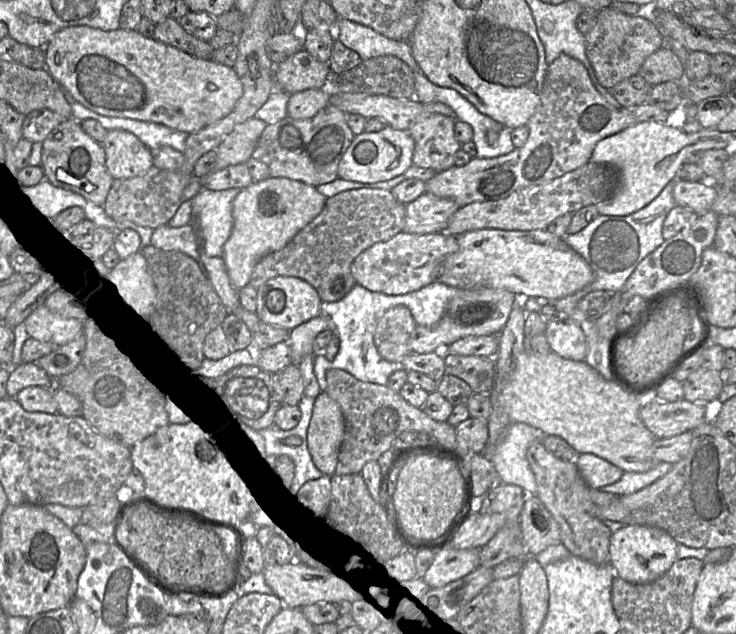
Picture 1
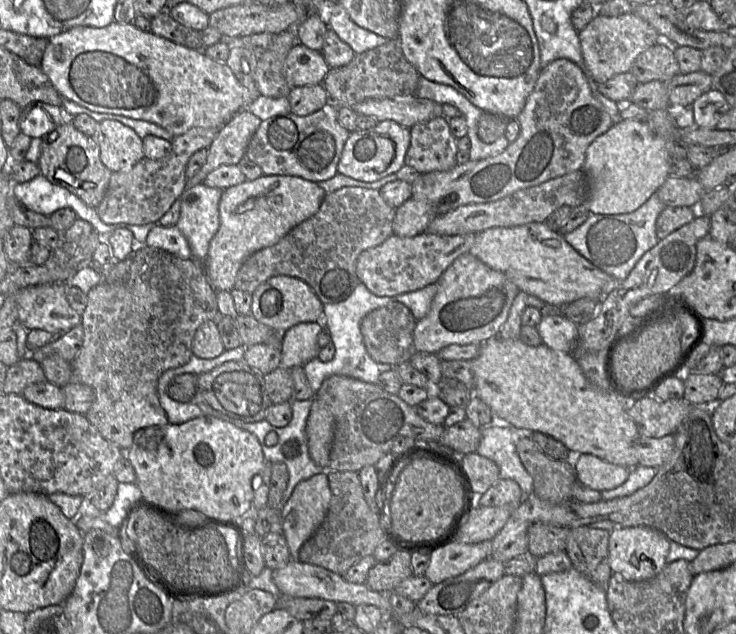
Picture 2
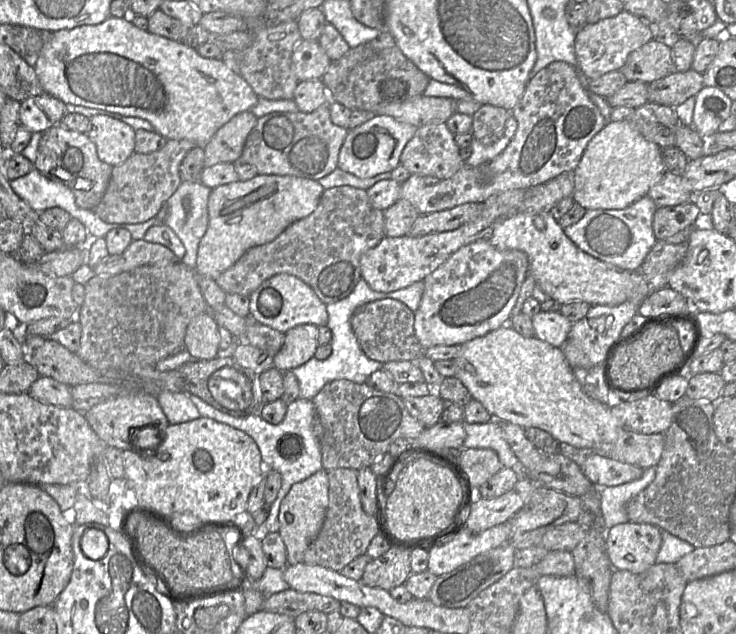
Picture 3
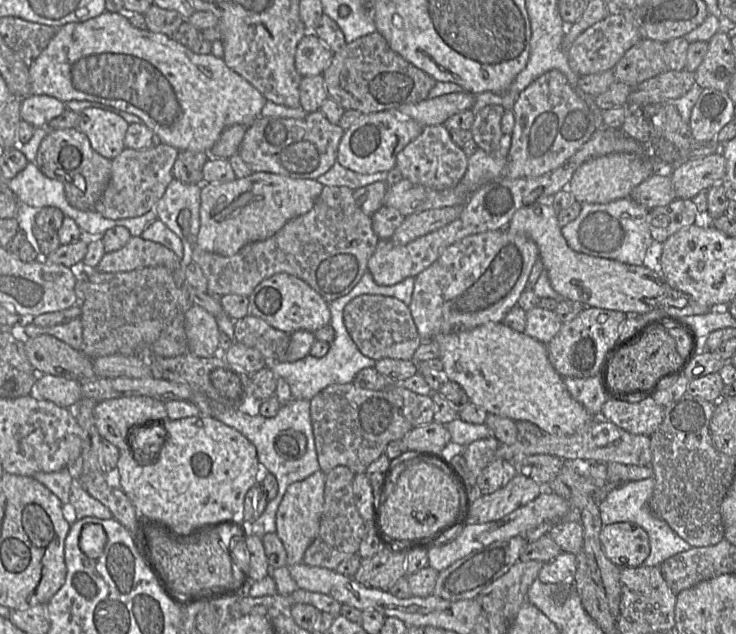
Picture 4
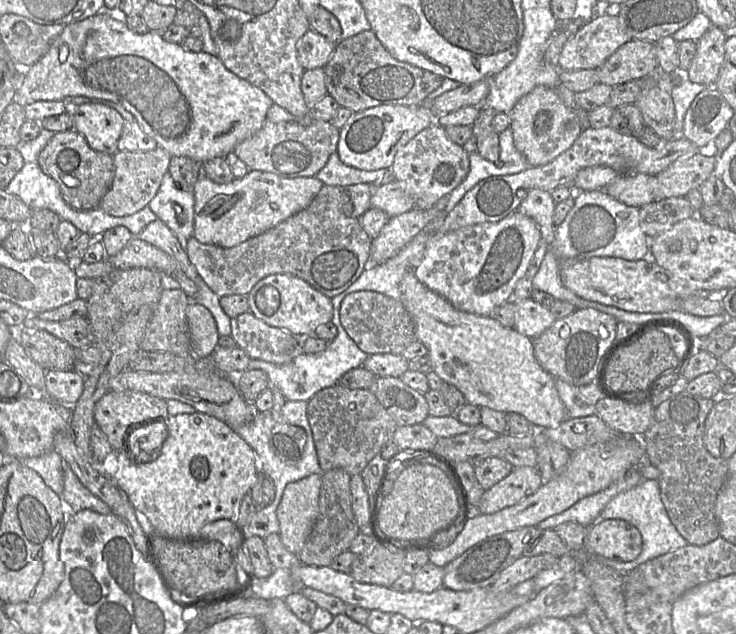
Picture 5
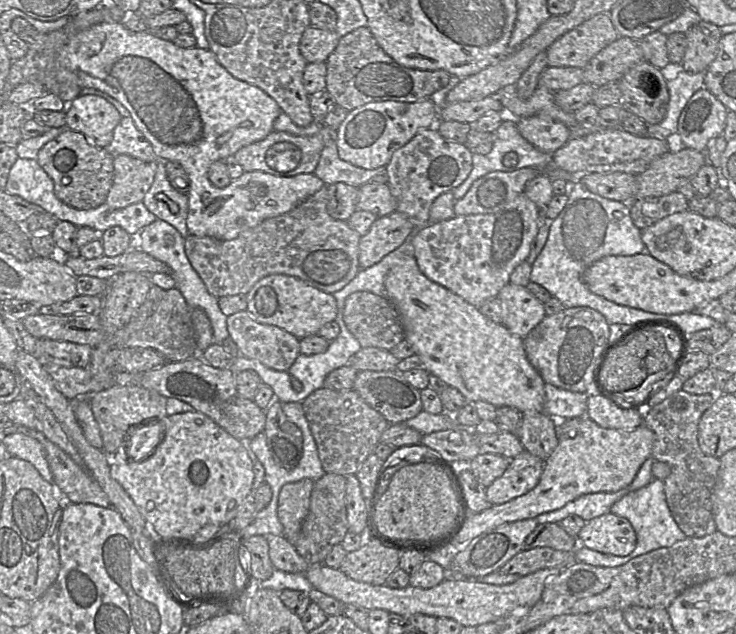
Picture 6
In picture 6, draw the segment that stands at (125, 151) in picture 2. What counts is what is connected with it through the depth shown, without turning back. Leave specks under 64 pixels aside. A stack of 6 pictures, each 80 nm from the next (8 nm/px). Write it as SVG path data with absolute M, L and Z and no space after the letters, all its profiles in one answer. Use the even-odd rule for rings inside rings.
M88 95L76 97L65 109L66 128L79 132L94 146L105 149L121 120L117 109L105 99Z

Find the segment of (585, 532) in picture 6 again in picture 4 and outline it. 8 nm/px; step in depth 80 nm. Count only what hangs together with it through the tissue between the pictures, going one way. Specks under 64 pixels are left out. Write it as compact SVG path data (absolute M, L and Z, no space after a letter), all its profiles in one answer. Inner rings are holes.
M630 522L602 526L600 542L605 555L619 568L640 567L650 554L648 534Z

